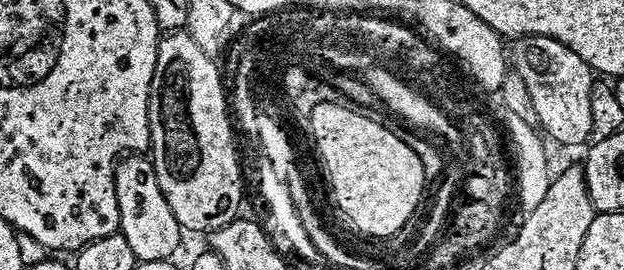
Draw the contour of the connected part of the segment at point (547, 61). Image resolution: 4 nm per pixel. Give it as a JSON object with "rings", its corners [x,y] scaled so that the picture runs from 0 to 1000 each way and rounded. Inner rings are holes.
{"rings":[[[840,130],[821,159],[825,163],[816,174],[816,233],[848,330],[869,496],[902,544],[939,533],[949,511],[944,448],[944,344],[950,304],[947,244],[925,211],[918,181],[878,130]]]}

